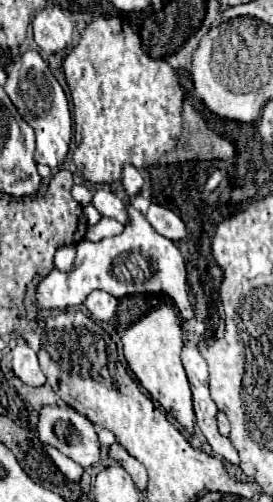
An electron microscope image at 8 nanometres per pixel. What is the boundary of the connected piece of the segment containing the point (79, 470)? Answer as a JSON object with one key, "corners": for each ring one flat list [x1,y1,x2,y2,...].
{"corners":[[47,445,45,449,47,449,47,453,51,455,51,459,53,459,53,463,57,465,57,469,59,469,69,481,79,483,79,479,81,479,81,475,83,475,83,467,77,465,73,459,65,457,63,453,59,453,55,447,49,447,49,445]]}

